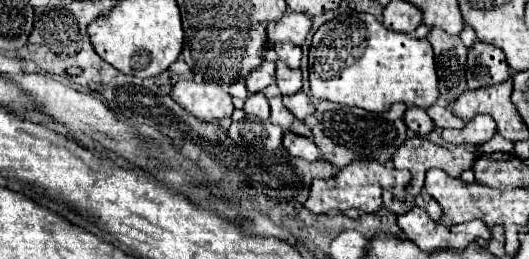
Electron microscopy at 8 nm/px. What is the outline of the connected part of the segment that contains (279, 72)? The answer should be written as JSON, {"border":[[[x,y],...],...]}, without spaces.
{"border":[[[276,61],[276,85],[282,95],[292,95],[302,89],[302,73],[300,69],[288,69],[284,61]]]}

